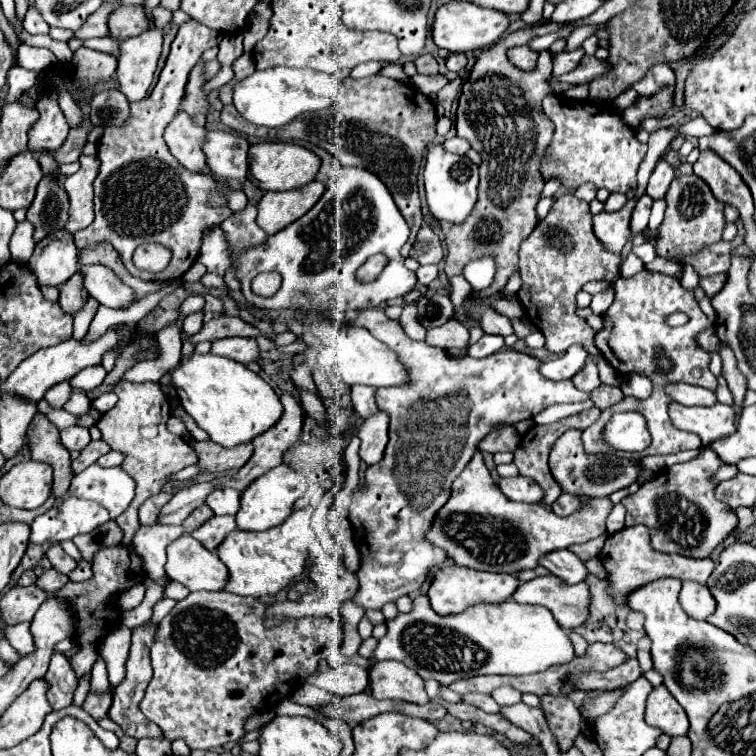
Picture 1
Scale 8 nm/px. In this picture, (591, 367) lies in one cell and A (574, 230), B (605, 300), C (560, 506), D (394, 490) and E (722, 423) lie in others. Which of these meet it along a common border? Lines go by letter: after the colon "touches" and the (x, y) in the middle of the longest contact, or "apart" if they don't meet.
A: touches (598, 367)
B: apart
C: apart
D: touches (577, 387)
E: apart

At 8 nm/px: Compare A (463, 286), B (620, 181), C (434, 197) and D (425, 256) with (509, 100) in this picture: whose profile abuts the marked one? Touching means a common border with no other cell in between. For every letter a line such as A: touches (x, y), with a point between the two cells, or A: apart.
A: touches (454, 275)
B: touches (551, 137)
C: touches (473, 205)
D: touches (444, 248)

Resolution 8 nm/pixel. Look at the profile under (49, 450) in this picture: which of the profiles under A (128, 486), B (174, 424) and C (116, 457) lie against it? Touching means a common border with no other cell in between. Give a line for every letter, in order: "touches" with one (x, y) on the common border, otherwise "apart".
A: touches (67, 487)
B: apart
C: apart

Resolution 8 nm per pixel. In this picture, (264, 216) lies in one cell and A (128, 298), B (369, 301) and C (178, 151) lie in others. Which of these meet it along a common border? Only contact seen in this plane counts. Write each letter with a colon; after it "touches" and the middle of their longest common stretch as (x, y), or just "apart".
A: apart
B: touches (298, 218)
C: apart

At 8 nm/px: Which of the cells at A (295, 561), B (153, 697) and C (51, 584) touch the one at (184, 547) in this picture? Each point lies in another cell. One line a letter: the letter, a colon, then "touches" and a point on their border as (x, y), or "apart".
A: touches (225, 566)
B: touches (206, 590)
C: apart

